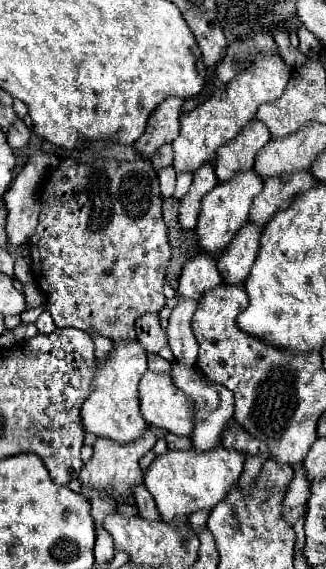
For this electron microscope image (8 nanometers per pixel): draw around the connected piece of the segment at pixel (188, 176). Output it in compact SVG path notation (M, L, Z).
M179 172L179 174L177 174L177 188L175 188L175 196L177 196L179 200L185 196L185 192L187 192L189 186L191 186L191 182L193 182L193 174L191 174L191 172Z

